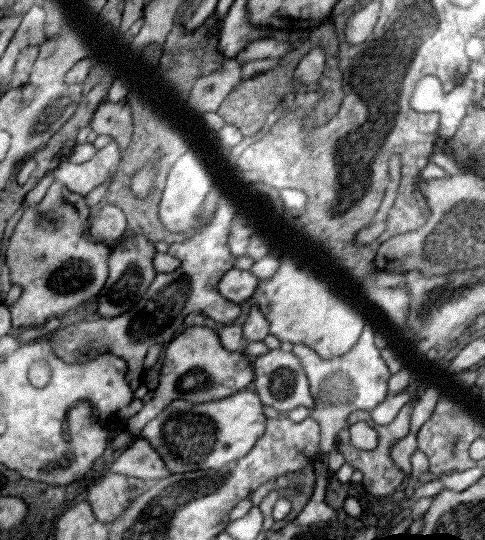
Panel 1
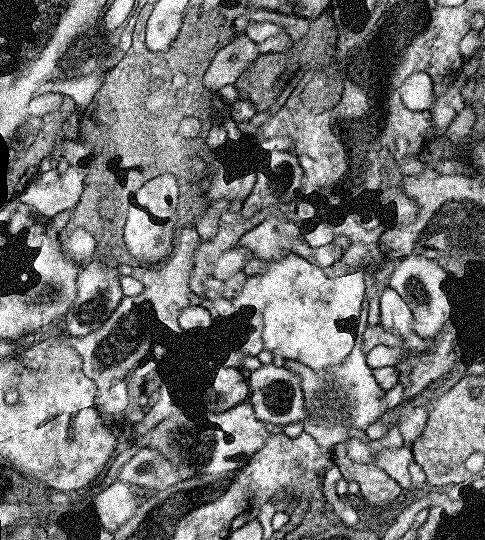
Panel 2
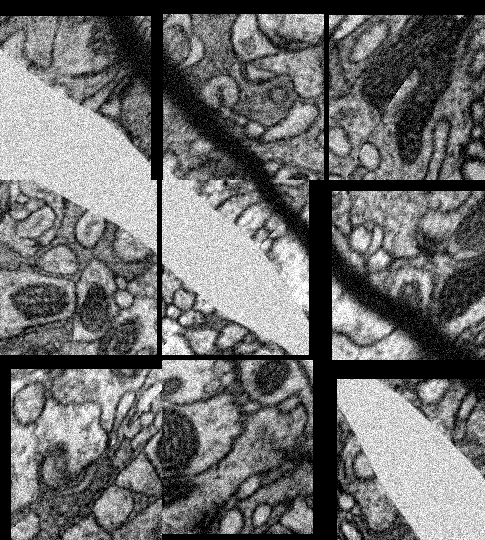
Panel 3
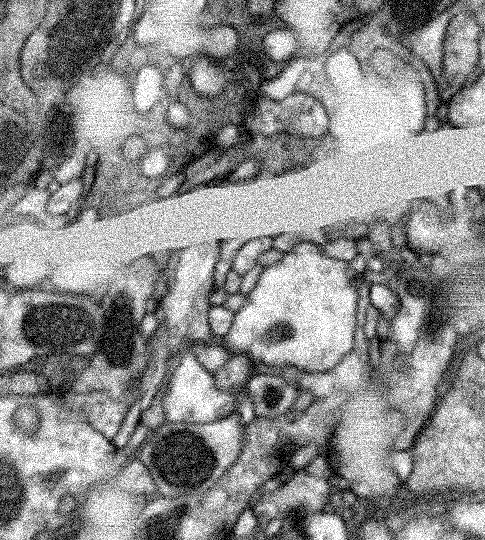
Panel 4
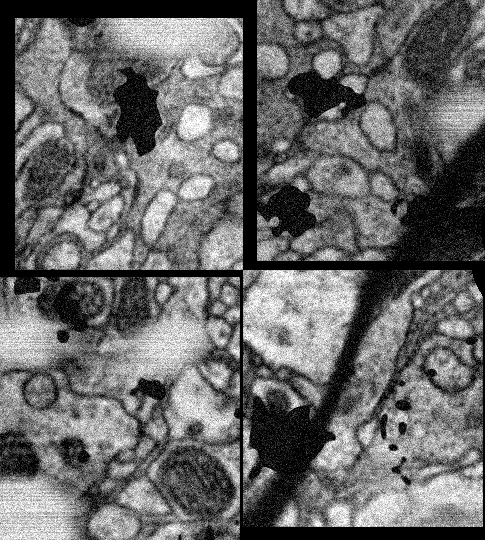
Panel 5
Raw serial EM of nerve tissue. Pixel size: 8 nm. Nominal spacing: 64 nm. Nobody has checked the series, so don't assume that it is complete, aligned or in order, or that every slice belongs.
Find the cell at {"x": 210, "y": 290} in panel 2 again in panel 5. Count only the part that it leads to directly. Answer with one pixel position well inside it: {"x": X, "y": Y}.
{"x": 229, "y": 297}

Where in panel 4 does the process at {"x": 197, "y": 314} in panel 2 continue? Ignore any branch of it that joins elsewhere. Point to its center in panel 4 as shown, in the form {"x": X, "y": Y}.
{"x": 219, "y": 321}

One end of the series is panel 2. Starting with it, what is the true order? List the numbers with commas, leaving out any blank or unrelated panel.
2, 1, 3, 5, 4

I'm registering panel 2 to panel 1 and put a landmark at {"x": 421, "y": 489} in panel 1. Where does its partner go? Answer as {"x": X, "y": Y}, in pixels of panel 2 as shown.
{"x": 420, "y": 500}

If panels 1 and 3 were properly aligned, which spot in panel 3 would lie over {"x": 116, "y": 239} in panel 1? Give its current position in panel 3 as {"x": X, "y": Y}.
{"x": 75, "y": 272}

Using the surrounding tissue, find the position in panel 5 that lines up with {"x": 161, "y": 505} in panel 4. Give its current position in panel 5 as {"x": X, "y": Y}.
{"x": 176, "y": 528}

